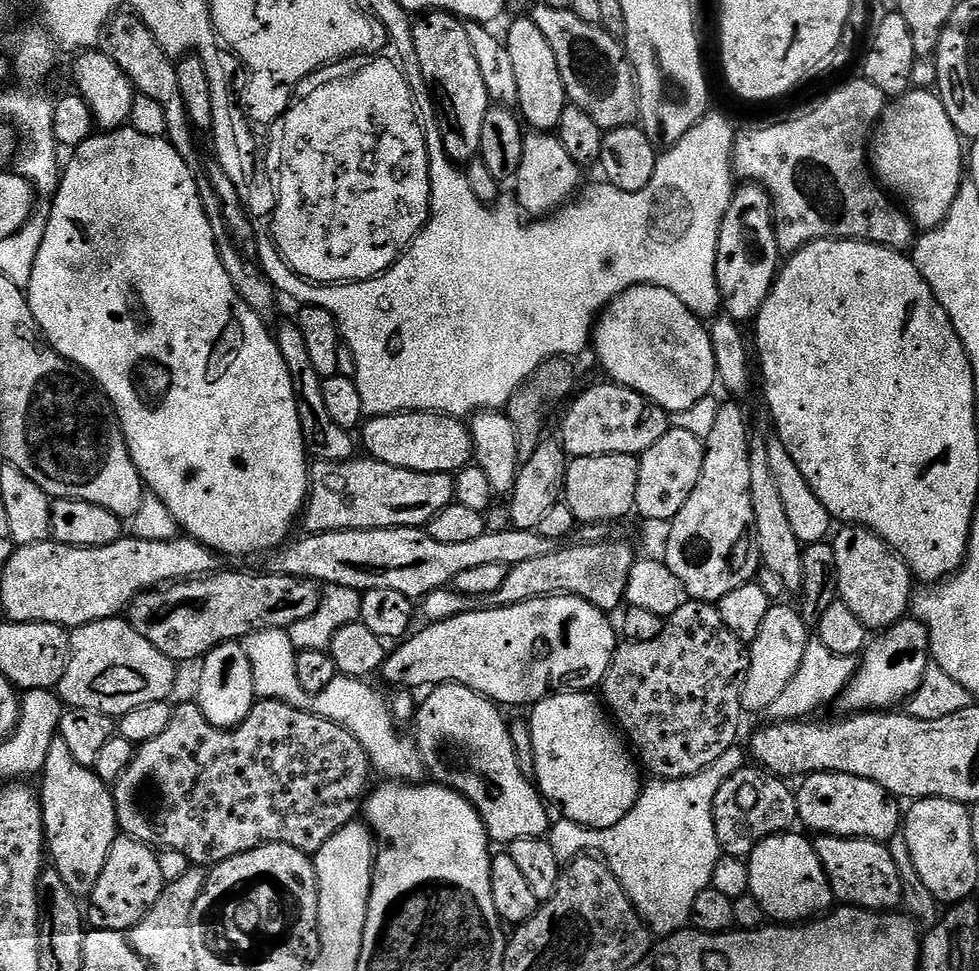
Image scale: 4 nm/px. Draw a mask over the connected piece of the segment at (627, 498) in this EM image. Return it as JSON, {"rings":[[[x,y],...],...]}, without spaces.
{"rings":[[[602,454],[601,456],[574,456],[569,459],[565,472],[562,495],[577,525],[608,526],[611,520],[624,520],[636,512],[638,494],[639,459],[626,454]]]}

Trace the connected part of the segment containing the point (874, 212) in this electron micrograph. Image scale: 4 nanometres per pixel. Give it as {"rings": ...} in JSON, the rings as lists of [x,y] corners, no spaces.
{"rings":[[[857,78],[834,89],[817,108],[810,109],[797,120],[784,120],[769,128],[741,127],[737,131],[732,151],[732,171],[741,181],[759,184],[767,192],[772,201],[781,253],[791,254],[816,240],[864,240],[867,244],[880,244],[884,248],[911,249],[914,225],[907,211],[893,203],[889,193],[874,179],[866,155],[870,133],[885,107],[886,98],[882,90],[868,80]]]}

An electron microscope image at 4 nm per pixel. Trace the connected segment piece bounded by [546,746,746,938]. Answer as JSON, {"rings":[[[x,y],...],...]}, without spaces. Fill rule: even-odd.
{"rings":[[[734,746],[726,750],[726,754],[718,758],[718,762],[698,774],[677,780],[656,778],[651,781],[653,784],[645,783],[630,814],[626,814],[626,818],[622,818],[618,826],[587,828],[573,820],[560,818],[557,819],[557,824],[555,821],[549,827],[546,838],[550,846],[554,846],[554,854],[558,854],[562,862],[571,862],[585,854],[599,854],[614,874],[614,878],[618,878],[622,890],[626,890],[636,911],[644,917],[644,923],[657,937],[667,938],[673,932],[689,927],[694,898],[698,898],[698,894],[702,894],[702,890],[711,885],[714,866],[722,855],[718,834],[714,830],[714,798],[722,782],[726,782],[726,778],[733,776],[739,768],[745,767],[745,764],[743,750],[740,746]]]}

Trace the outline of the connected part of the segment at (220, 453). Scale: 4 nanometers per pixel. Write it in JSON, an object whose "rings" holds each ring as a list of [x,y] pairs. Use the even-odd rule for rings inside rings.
{"rings":[[[131,126],[97,131],[90,138],[86,138],[86,142],[79,144],[69,156],[72,157],[66,160],[63,165],[60,182],[54,188],[56,197],[52,200],[52,209],[47,209],[46,212],[48,217],[46,232],[42,234],[42,247],[38,249],[38,258],[34,258],[34,274],[30,274],[30,282],[26,289],[28,305],[38,322],[40,331],[44,333],[44,339],[48,341],[55,352],[62,354],[62,358],[66,358],[70,363],[79,366],[82,371],[88,373],[100,385],[101,392],[108,397],[112,407],[116,410],[116,416],[120,419],[120,425],[130,450],[130,458],[134,462],[138,474],[143,478],[147,491],[151,495],[162,498],[162,502],[166,502],[170,514],[174,514],[177,524],[191,539],[199,540],[211,552],[224,558],[227,558],[227,556],[256,556],[259,552],[264,552],[263,554],[271,553],[281,547],[293,535],[293,533],[291,534],[292,527],[295,524],[297,527],[298,521],[301,519],[308,499],[310,457],[308,447],[304,444],[302,438],[302,422],[298,418],[298,402],[294,398],[294,382],[290,382],[290,370],[286,366],[286,358],[282,358],[282,350],[276,344],[275,335],[270,331],[269,325],[258,313],[250,310],[250,306],[246,306],[246,302],[238,294],[238,290],[234,290],[234,282],[230,282],[230,274],[226,274],[226,270],[222,266],[222,258],[218,254],[214,242],[214,230],[210,230],[210,218],[206,218],[206,210],[202,206],[202,198],[196,185],[197,173],[186,162],[182,162],[182,154],[178,154],[178,150],[174,150],[174,146],[167,138],[151,136],[150,134],[138,134],[138,130],[134,130]]]}

